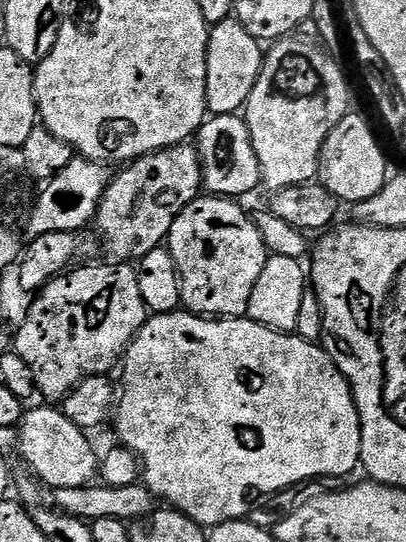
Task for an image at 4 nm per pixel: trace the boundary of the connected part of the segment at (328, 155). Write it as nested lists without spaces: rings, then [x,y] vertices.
[[[349,112],[337,124],[334,132],[326,136],[320,153],[318,182],[331,192],[341,203],[355,204],[378,196],[384,183],[390,177],[388,162],[384,159],[384,150],[372,131],[372,126],[360,114]]]

